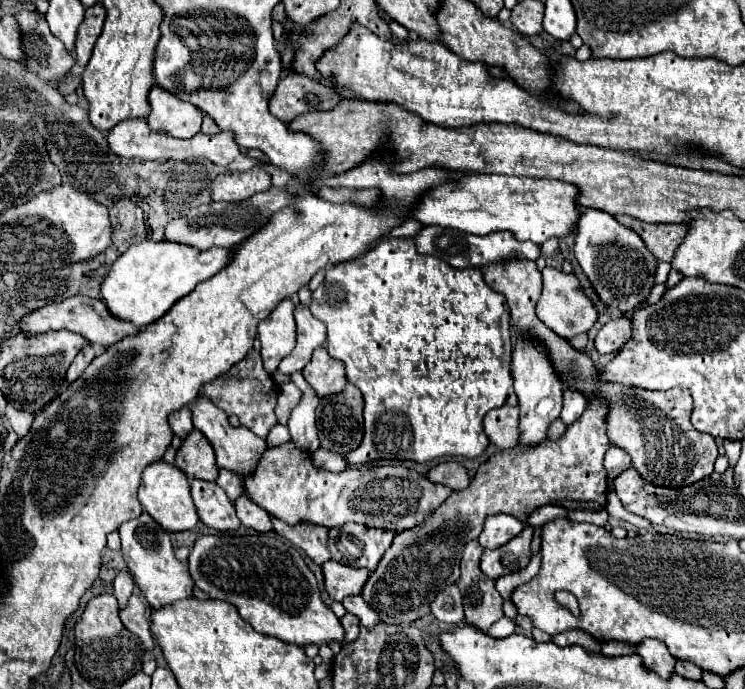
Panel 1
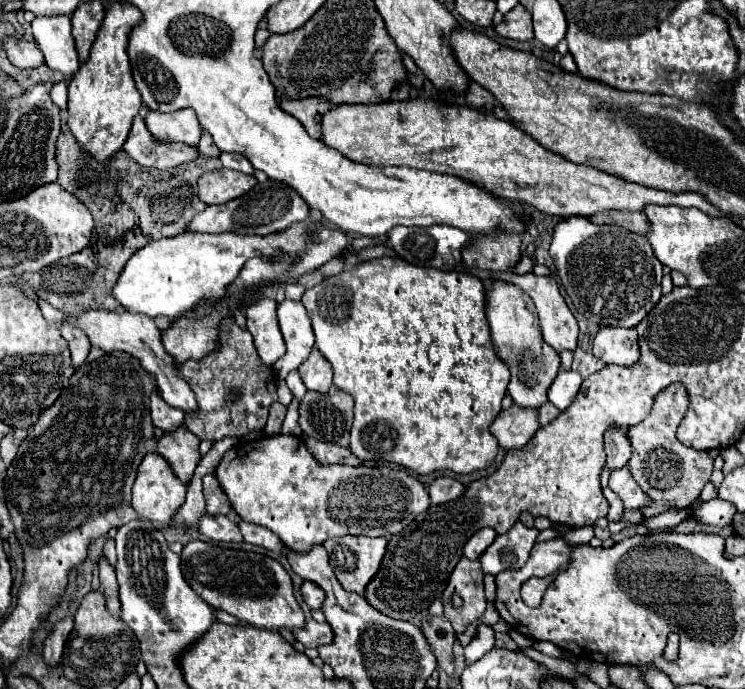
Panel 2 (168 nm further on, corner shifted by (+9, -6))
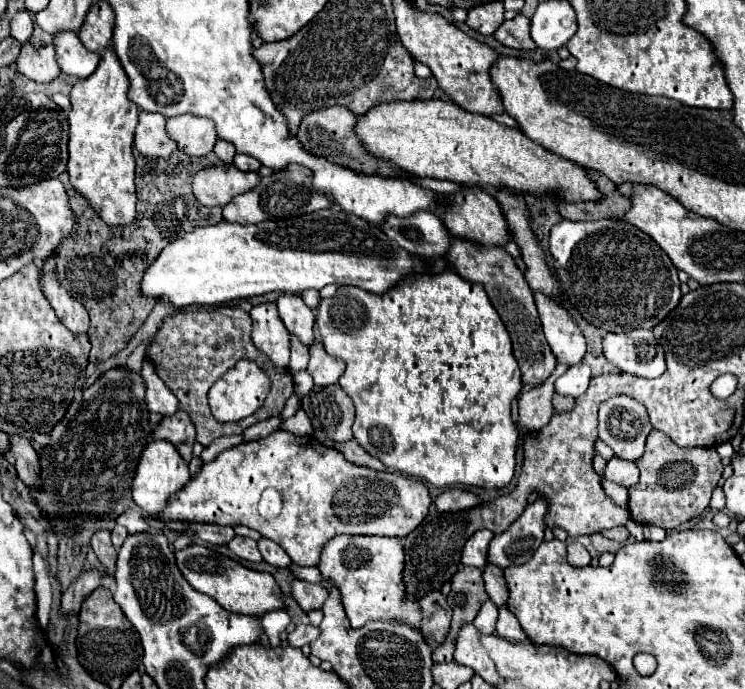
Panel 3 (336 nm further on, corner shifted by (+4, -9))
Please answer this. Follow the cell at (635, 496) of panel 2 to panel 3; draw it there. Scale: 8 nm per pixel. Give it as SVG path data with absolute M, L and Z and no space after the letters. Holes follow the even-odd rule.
M613 457L611 461L607 461L605 479L631 489L635 485L635 469L637 469L635 463L627 463L627 461L621 461L621 459Z

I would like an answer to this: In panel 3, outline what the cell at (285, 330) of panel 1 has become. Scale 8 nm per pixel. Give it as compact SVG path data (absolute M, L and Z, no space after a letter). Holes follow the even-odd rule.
M261 303L251 309L253 319L253 343L255 347L265 353L275 365L287 367L289 363L289 349L291 349L291 335L285 329L283 321L279 319L275 303Z

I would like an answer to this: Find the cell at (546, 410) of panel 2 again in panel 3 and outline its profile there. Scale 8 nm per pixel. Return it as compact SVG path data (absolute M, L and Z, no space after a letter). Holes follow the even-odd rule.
M557 393L553 395L553 409L555 409L555 413L565 413L573 405L575 405L573 397L563 397L563 395L557 395Z

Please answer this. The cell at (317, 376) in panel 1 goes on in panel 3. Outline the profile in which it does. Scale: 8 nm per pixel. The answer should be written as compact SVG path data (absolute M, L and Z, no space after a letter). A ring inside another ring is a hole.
M315 341L309 351L311 351L311 361L309 361L307 373L313 377L315 385L325 387L325 385L337 383L339 375L343 373L343 361L327 355L327 351L319 341Z

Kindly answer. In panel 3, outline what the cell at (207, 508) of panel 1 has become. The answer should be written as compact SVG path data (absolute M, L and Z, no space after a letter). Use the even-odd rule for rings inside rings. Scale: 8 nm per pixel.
M235 535L227 547L241 559L247 559L247 561L261 561L261 555L259 555L259 549L257 549L257 543L249 537L239 537Z

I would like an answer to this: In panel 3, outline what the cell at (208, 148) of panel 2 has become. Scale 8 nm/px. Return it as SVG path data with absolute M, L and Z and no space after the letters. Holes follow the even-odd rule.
M217 139L213 153L217 155L217 159L221 159L223 163L231 163L233 155L235 155L235 147L231 147L231 143L223 143L223 139Z

